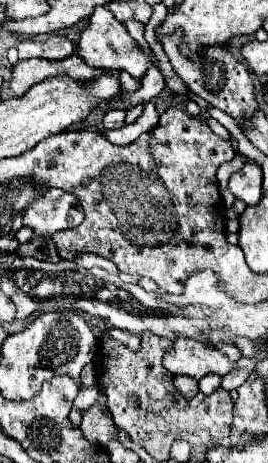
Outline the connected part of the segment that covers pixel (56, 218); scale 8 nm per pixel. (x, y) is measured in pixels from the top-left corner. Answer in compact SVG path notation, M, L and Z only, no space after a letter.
M50 188L40 194L24 210L22 226L32 228L36 238L50 238L60 230L70 230L80 226L84 220L84 210L78 198L60 188Z

